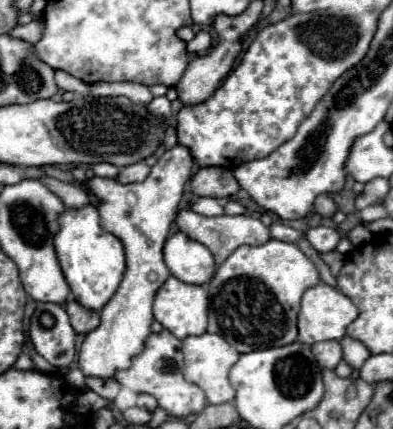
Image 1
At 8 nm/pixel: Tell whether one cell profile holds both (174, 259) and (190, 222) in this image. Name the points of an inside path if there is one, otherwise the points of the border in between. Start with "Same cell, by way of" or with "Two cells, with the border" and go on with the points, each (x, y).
Two cells, with the border (179, 231), (186, 233), (187, 237), (190, 237), (193, 241), (198, 241), (205, 245), (213, 254), (217, 266)

